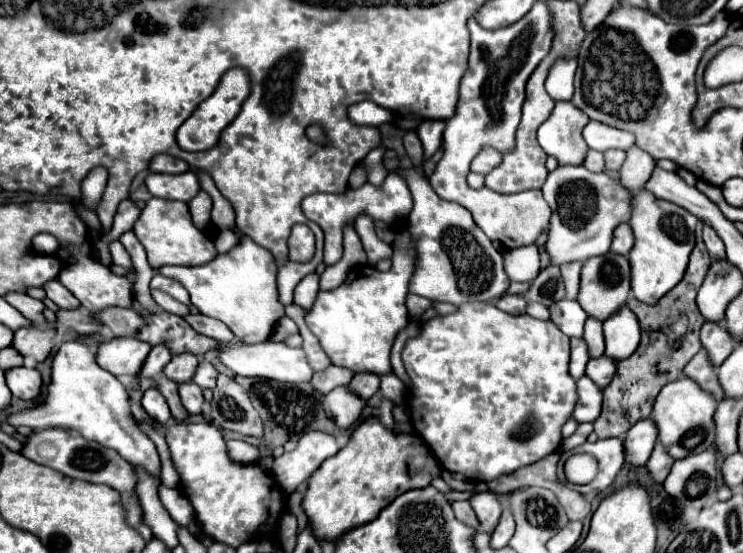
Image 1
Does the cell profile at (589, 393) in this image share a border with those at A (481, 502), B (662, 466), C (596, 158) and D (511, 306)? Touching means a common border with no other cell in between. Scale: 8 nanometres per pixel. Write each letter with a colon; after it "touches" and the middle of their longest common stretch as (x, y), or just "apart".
A: apart
B: apart
C: apart
D: apart

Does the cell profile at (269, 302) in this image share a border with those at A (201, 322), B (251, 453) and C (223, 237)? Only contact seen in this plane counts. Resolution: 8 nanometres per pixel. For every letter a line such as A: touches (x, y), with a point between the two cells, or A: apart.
A: touches (218, 320)
B: apart
C: touches (231, 248)

